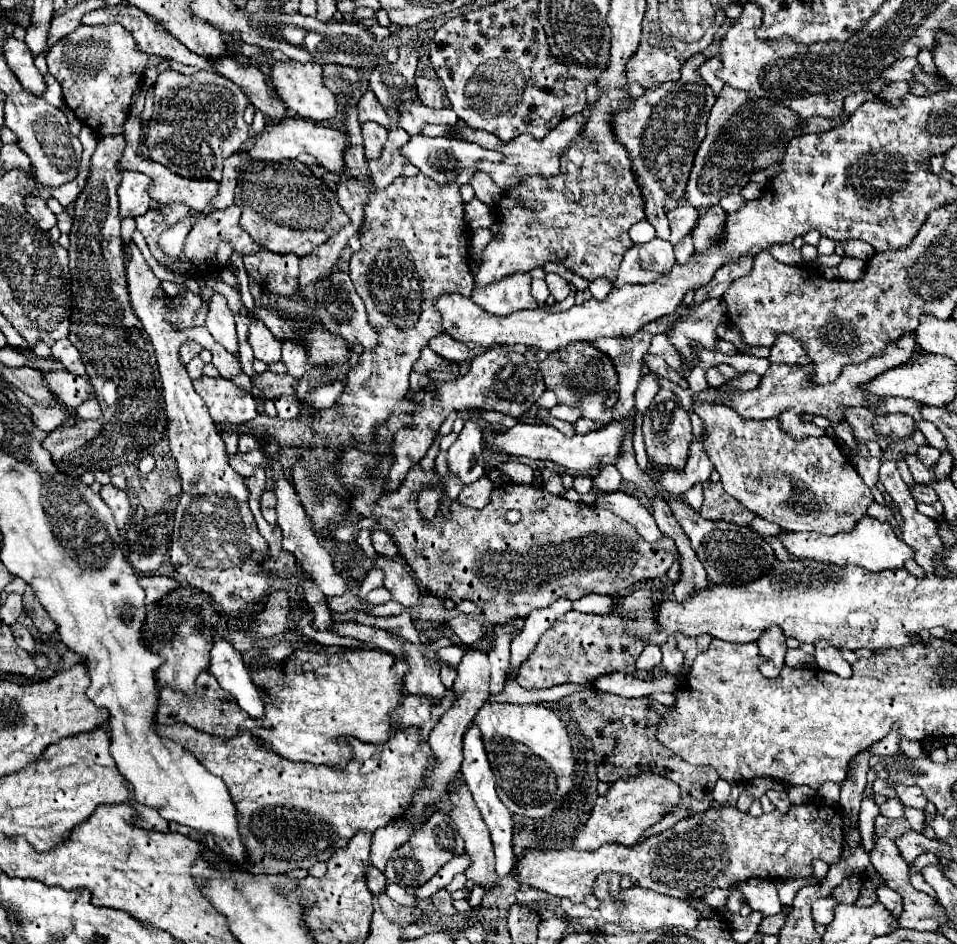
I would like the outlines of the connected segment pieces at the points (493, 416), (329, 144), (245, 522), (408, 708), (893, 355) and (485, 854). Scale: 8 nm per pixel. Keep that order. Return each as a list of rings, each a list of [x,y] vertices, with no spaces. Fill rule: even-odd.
[[[479,411],[479,417],[481,417],[485,423],[489,423],[489,425],[493,425],[493,427],[499,427],[499,429],[509,429],[509,427],[513,427],[513,425],[517,423],[517,419],[507,417],[507,415],[503,415],[503,413],[497,413],[497,411]]]
[[[287,117],[279,123],[265,125],[263,133],[255,137],[253,147],[249,149],[249,157],[253,159],[267,159],[267,161],[279,161],[279,159],[295,159],[301,153],[313,155],[327,171],[339,173],[343,169],[343,151],[349,147],[347,135],[343,131],[335,131],[331,127],[325,127],[321,123],[311,123],[307,119],[293,119]]]
[[[131,245],[131,257],[127,259],[127,285],[135,315],[143,323],[157,355],[169,419],[169,447],[177,459],[183,481],[183,493],[175,509],[175,527],[169,549],[171,565],[191,587],[211,595],[227,615],[235,617],[239,611],[251,611],[265,599],[265,595],[269,595],[271,575],[261,569],[261,563],[267,559],[267,541],[257,531],[253,513],[249,511],[249,491],[243,483],[243,477],[229,465],[225,443],[217,427],[211,423],[205,403],[201,395],[195,393],[187,369],[179,359],[179,345],[187,339],[195,339],[197,343],[205,345],[205,349],[213,353],[213,365],[223,377],[239,375],[241,363],[219,343],[215,343],[207,329],[199,327],[201,333],[177,333],[165,321],[167,295],[157,295],[159,279],[153,275],[135,245]]]
[[[451,689],[445,691],[439,703],[433,703],[425,695],[409,693],[403,701],[403,707],[395,711],[395,723],[399,723],[399,727],[421,727],[421,735],[423,739],[427,739],[429,731],[435,727],[435,723],[439,723],[447,707],[451,707]]]
[[[905,333],[897,343],[889,343],[881,357],[873,357],[873,359],[859,363],[859,365],[847,365],[843,369],[843,373],[833,383],[827,383],[827,385],[813,385],[811,383],[813,365],[775,365],[775,363],[771,363],[767,373],[763,375],[761,383],[755,389],[725,393],[725,391],[707,387],[701,393],[693,395],[693,403],[707,401],[707,403],[727,405],[727,407],[735,409],[737,415],[741,415],[743,419],[771,419],[771,417],[775,417],[781,411],[791,407],[799,415],[811,413],[811,415],[821,415],[833,423],[839,423],[839,421],[843,421],[843,411],[847,407],[867,407],[867,403],[873,403],[879,399],[877,395],[869,395],[867,391],[863,391],[859,385],[869,383],[877,375],[907,363],[915,355],[915,345],[917,345],[915,339],[909,333]]]
[[[461,785],[457,789],[451,795],[451,801],[455,803],[455,807],[451,809],[449,817],[459,827],[459,833],[465,841],[465,853],[471,857],[471,867],[467,867],[465,877],[471,879],[475,885],[493,889],[497,883],[495,855],[493,855],[493,843],[491,843],[487,825],[483,823],[467,785]]]

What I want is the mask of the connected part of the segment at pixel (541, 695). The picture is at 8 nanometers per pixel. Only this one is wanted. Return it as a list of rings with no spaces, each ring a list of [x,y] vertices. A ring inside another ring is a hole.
[[[507,681],[503,693],[493,695],[491,701],[509,701],[509,703],[545,703],[545,701],[559,701],[565,695],[571,695],[575,691],[585,689],[583,685],[573,685],[573,683],[565,683],[565,685],[555,685],[551,689],[539,689],[539,691],[527,691],[523,689],[517,681]]]

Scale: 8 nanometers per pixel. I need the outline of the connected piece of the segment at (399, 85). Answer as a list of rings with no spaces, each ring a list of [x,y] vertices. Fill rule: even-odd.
[[[405,45],[399,47],[399,59],[395,63],[387,63],[375,67],[369,77],[371,91],[383,105],[397,107],[399,101],[411,99],[419,101],[415,89],[415,51]]]

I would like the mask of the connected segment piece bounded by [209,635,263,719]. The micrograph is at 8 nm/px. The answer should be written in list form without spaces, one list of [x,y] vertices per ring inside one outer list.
[[[211,635],[213,647],[209,651],[209,671],[213,671],[221,689],[229,691],[241,709],[245,709],[253,719],[263,717],[263,701],[259,699],[257,687],[251,683],[247,667],[239,651],[231,647],[221,635]]]

